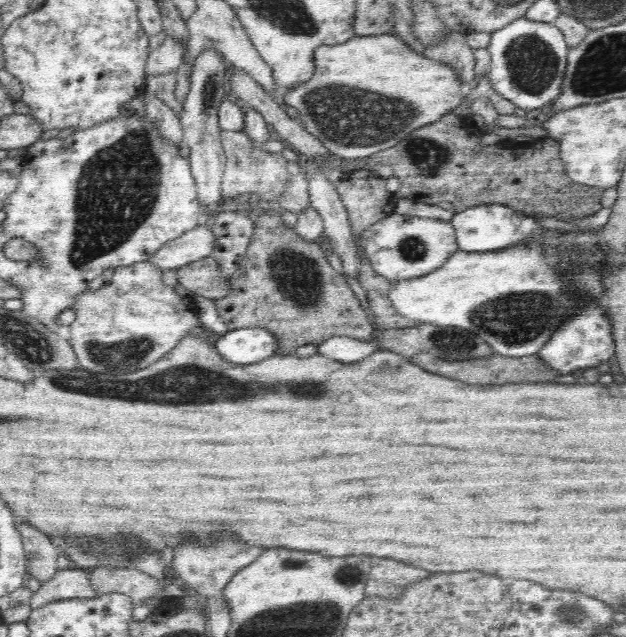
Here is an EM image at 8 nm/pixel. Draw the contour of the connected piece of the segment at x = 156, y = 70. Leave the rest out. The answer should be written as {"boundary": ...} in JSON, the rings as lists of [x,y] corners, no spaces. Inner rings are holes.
{"boundary":[[[167,36],[166,40],[158,48],[149,52],[144,68],[146,74],[164,75],[176,71],[183,64],[184,54],[183,44]]]}

